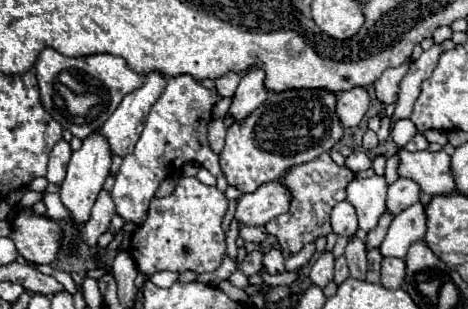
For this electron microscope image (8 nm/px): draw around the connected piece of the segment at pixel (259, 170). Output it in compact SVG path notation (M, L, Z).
M286 90L280 94L270 92L266 102L262 102L246 120L236 122L228 128L226 144L224 150L220 152L220 168L228 184L238 188L242 194L250 194L256 192L260 184L266 184L270 180L280 180L290 166L310 162L322 152L330 152L332 146L342 138L342 126L334 106L336 106L336 96L328 90Z

